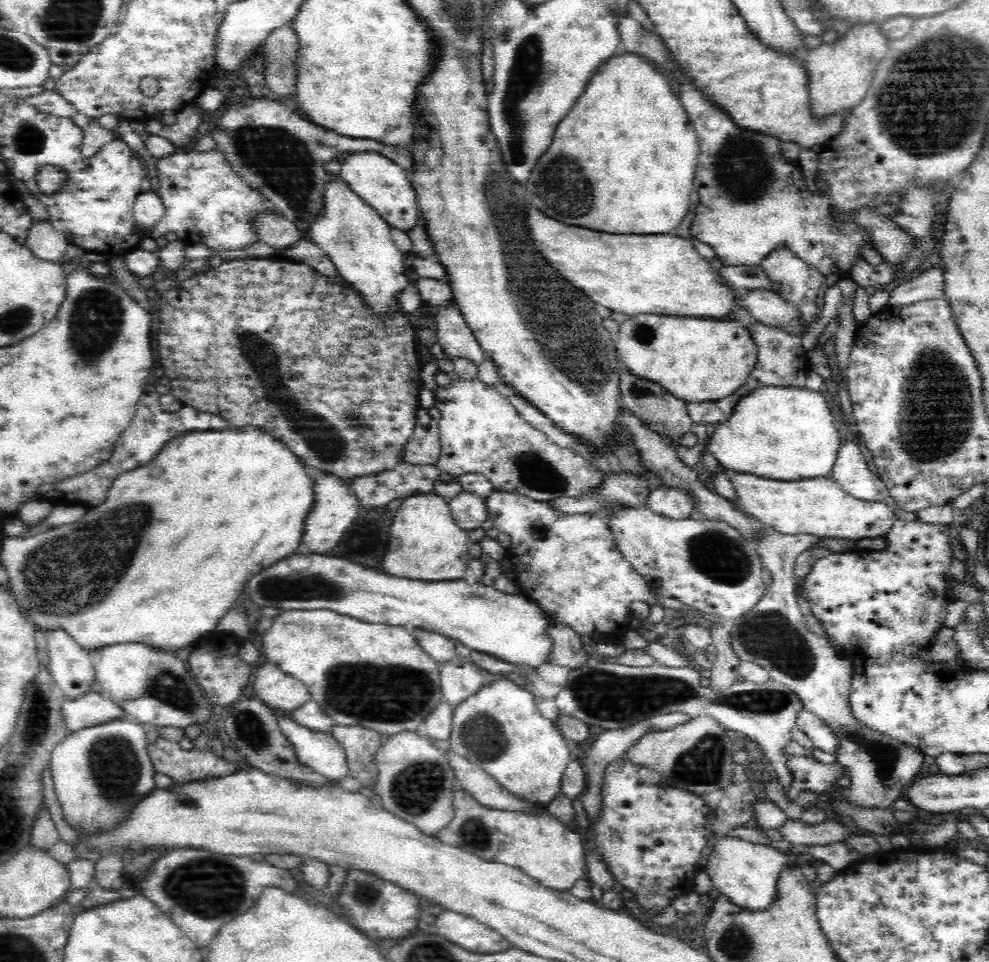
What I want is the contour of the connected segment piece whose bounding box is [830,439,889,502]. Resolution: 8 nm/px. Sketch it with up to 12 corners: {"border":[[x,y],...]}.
{"border":[[842,441],[830,477],[860,500],[889,498],[860,446]]}

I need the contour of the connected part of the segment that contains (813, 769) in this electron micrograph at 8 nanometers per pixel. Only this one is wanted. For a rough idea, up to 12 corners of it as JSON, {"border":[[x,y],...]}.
{"border":[[786,756],[794,777],[786,794],[827,792],[846,776],[836,762]]}

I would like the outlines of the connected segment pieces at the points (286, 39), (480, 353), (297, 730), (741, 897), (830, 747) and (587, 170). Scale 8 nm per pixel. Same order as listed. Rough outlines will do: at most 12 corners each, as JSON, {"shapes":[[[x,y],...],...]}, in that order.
{"shapes":[[[291,23],[274,29],[262,56],[266,86],[284,98],[296,78]],[[456,306],[436,307],[436,350],[477,366],[484,349]],[[279,713],[299,762],[336,781],[349,775],[345,750],[329,731]],[[724,836],[710,852],[713,887],[747,910],[776,899],[789,853]],[[806,710],[796,714],[796,727],[815,748],[833,753],[836,733]],[[642,56],[595,74],[524,182],[532,206],[668,234],[696,134]]]}

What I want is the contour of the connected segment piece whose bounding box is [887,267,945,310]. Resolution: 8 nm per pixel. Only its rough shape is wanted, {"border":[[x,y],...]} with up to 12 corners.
{"border":[[927,269],[892,287],[887,307],[944,297],[944,273]]}

